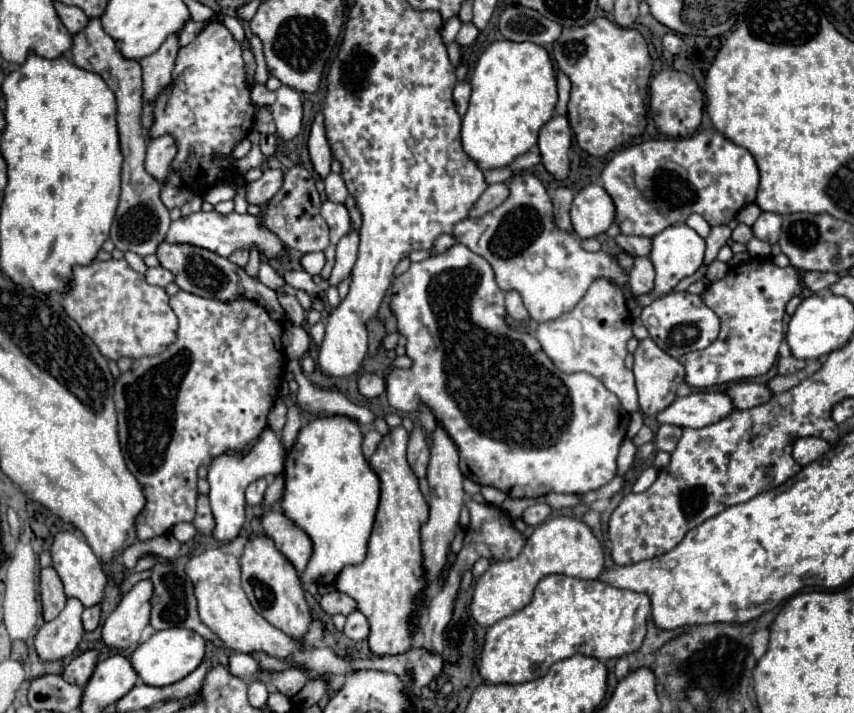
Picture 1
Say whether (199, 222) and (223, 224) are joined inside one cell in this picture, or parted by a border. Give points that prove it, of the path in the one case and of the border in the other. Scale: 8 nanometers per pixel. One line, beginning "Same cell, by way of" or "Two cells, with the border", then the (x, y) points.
Same cell, by way of (195, 225)

